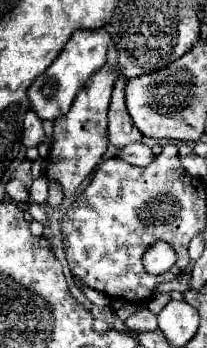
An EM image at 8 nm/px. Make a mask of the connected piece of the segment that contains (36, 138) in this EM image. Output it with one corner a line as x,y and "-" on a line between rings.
28,110
26,118
24,118
24,146
26,148
36,148
40,146
44,140
44,130
42,130
42,122
40,118
36,118
36,114
32,114
32,110

